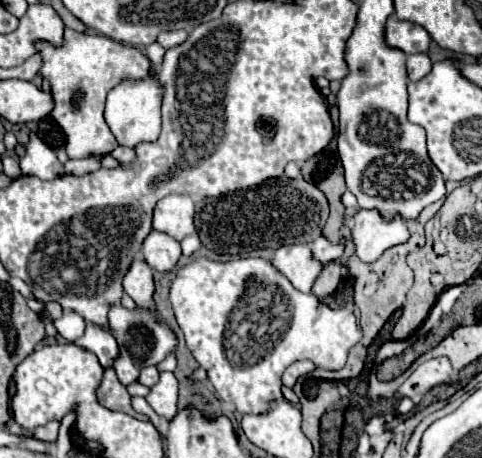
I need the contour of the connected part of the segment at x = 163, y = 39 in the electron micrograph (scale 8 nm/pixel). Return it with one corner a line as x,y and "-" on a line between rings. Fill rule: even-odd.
179,29
179,31
163,31
159,37
157,37
157,43
161,43
165,49
171,49
175,45
181,45
185,39
187,39
187,31

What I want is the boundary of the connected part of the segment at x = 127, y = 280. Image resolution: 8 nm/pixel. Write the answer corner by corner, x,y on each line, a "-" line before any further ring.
135,259
123,277
125,293
137,305
153,305
153,271
143,259

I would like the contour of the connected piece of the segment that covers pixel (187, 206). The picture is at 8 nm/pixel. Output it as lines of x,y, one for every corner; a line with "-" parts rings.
167,195
153,209
153,227
183,241
195,231
195,207
189,195

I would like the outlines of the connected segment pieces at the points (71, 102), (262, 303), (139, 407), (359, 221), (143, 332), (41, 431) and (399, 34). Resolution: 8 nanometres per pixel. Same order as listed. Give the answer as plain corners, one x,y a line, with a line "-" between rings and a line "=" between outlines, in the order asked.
67,27
61,47
49,41
35,41
35,49
43,59
39,75
51,83
51,95
55,99
51,117
65,133
69,159
89,157
91,153
111,153
117,147
117,141
103,119
105,97
119,81
123,81
123,77
145,77
151,67
147,55
133,45
123,45
95,33
77,33
=
197,257
177,271
169,299
175,311
175,319
185,335
187,347
197,363
207,371
217,397
221,401
233,403
239,413
265,413
271,401
281,401
281,375
291,363
309,359
321,369
339,371
345,367
349,349
363,339
363,331
353,309
331,309
313,293
297,291
291,281
263,257
245,257
231,261
=
138,396
132,397
131,404
135,411
148,416
150,421
153,423
153,425
156,427
156,429
160,433
159,416
147,403
146,399
143,397
138,397
=
359,209
351,237
357,257
365,263
371,263
377,261
389,247
407,243
409,229
401,217
385,221
377,209
=
113,305
109,309
109,329
119,343
119,355
113,363
113,369
117,371
117,377
123,385
137,381
139,371
143,367
161,363
163,361
161,355
175,353
175,349
179,345
175,331
169,327
169,323
155,309
143,309
143,307
127,309
123,305
=
49,421
47,425
43,427
35,427
31,431
31,435
39,441
57,441
57,435
59,435
59,427
61,427
61,421
=
395,15
387,21
387,33
385,33
387,45
395,49
403,49
405,53
425,53
429,49
429,43
433,41
427,29
421,25
415,25
411,21
399,21

